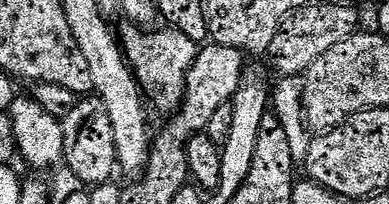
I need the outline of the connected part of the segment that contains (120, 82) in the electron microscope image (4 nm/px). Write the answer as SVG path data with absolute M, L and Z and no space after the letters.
M71 22L72 37L76 37L76 45L80 45L80 53L88 61L88 69L92 73L93 94L104 101L104 109L108 109L108 121L112 126L112 137L116 142L116 153L120 171L131 179L141 176L145 172L150 158L152 145L148 130L150 123L142 121L144 107L138 111L138 105L144 101L142 91L139 90L135 75L122 52L119 38L114 37L113 31L106 23L78 23Z

